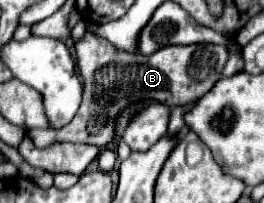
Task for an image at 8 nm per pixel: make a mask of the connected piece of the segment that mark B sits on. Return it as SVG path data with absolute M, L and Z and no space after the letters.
M86 31L82 39L76 39L76 57L78 57L78 69L84 79L84 101L80 105L80 111L76 117L60 127L60 129L28 129L32 135L32 141L38 147L46 147L54 141L72 141L72 143L90 143L96 147L104 147L114 137L114 119L130 103L152 99L160 101L172 107L188 105L196 99L200 99L204 93L208 93L218 77L222 75L222 69L228 61L228 51L220 45L170 45L162 47L160 51L152 55L124 55L124 51L116 51L106 39L100 39L98 35Z

